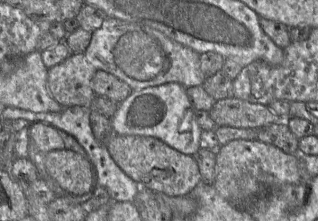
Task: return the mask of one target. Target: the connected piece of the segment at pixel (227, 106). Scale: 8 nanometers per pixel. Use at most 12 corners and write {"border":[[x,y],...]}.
{"border":[[217,100],[216,126],[258,129],[281,120],[267,105]]}

